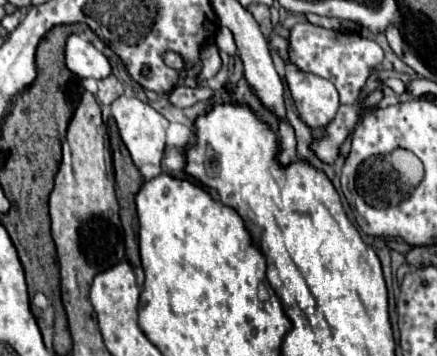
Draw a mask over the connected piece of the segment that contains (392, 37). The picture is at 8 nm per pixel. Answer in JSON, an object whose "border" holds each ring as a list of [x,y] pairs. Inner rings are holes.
{"border":[[[390,27],[390,29],[386,31],[386,37],[388,37],[388,43],[390,43],[392,51],[394,51],[398,57],[402,57],[404,51],[406,51],[406,47],[404,47],[404,39],[402,39],[400,31],[398,31],[396,27]]]}

